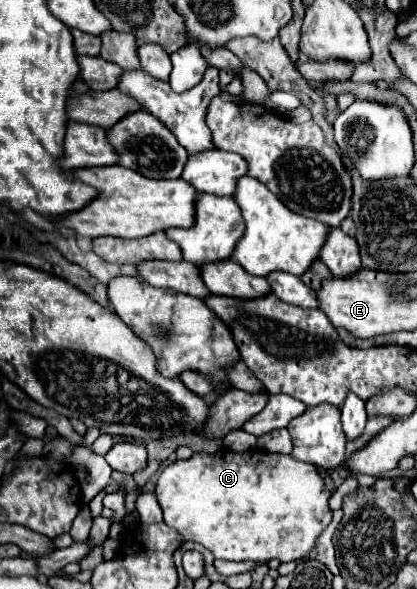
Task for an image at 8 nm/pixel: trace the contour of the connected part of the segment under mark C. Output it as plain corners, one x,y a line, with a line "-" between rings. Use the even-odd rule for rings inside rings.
220,450
216,454
206,454
206,452
194,452
192,458
188,460
174,460
172,464
168,464
160,476
158,476
158,482
156,482
156,498
158,498
158,504
164,512
164,522
174,528
176,532
180,532
180,536
184,540
190,540
190,542
198,542
202,544
204,548
208,548
214,558
222,558
222,560
236,560
236,562
242,562
242,560
252,560
252,562
268,562
268,560
280,560
280,562
292,562
292,560
298,560
298,558
304,558
316,544
318,536
328,528
330,520
332,520
332,510
328,506
328,500
330,500
330,492
326,490
322,478
318,476
316,468
312,464
302,464
302,460
294,460
294,456
290,454
270,454
270,452
262,452
262,450
252,450
252,452
230,452
230,450

